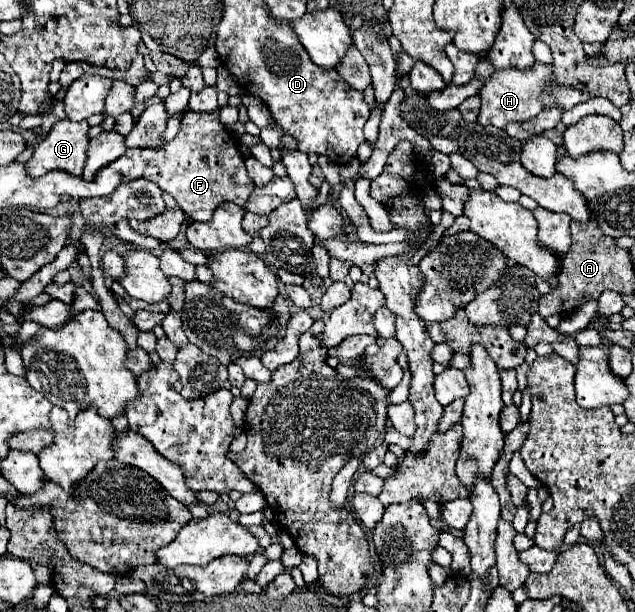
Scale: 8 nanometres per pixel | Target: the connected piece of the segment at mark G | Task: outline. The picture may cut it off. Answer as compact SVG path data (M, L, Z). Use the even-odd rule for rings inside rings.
M59 120L51 132L37 144L25 170L31 178L41 178L51 170L63 170L71 176L81 176L87 156L87 120Z

